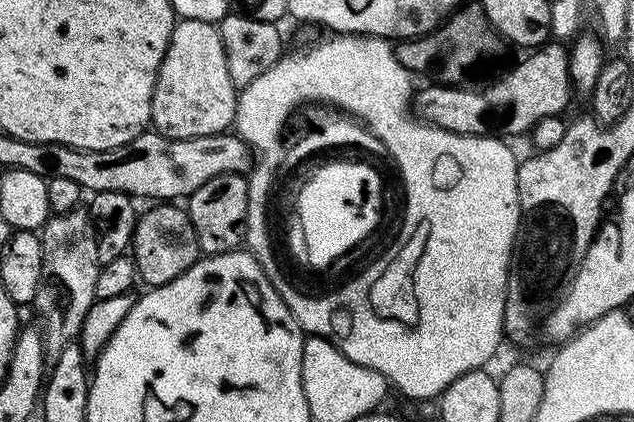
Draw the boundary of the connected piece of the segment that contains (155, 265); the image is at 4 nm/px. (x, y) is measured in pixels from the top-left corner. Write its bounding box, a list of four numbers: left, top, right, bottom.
[131,204,201,287]

